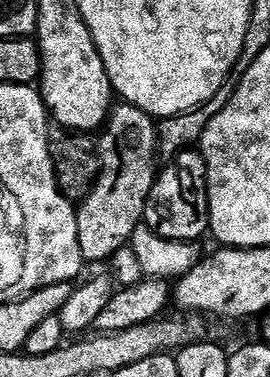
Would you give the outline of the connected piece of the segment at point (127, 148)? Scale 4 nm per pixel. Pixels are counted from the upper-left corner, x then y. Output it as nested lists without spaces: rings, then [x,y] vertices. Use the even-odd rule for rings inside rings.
[[[128,105],[114,106],[109,112],[103,128],[105,136],[99,139],[99,156],[101,172],[92,191],[77,207],[77,224],[79,225],[79,249],[86,264],[101,263],[112,260],[113,255],[126,247],[136,227],[143,223],[145,202],[153,188],[153,182],[159,174],[159,152],[157,149],[157,123],[153,116],[143,109]]]

